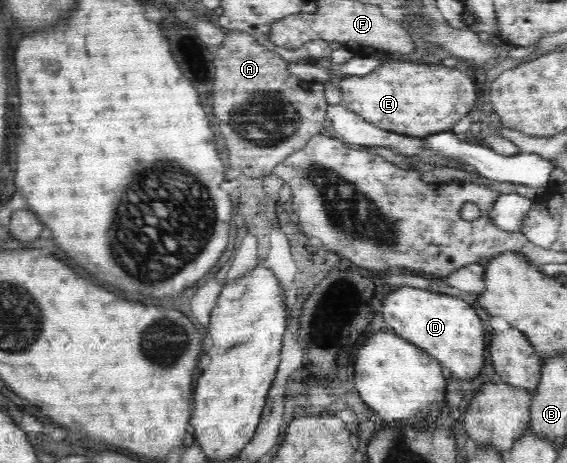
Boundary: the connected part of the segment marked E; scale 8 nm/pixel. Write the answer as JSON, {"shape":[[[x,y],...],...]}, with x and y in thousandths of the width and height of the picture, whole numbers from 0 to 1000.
{"shape":[[[690,127],[672,136],[658,156],[644,164],[612,164],[598,177],[603,212],[600,227],[638,251],[647,263],[684,283],[746,298],[769,285],[792,283],[804,263],[824,251],[847,216],[847,186],[820,158],[780,138],[751,140]]]}

